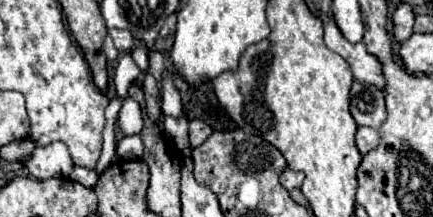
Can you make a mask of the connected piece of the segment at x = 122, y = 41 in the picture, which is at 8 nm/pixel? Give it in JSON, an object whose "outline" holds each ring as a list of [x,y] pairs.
{"outline":[[[111,28],[111,30],[109,30],[109,36],[113,38],[113,44],[115,44],[115,48],[117,48],[119,52],[129,52],[129,50],[131,50],[131,46],[133,46],[133,36],[131,36],[131,32]]]}

